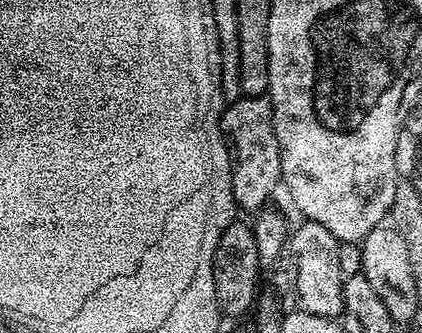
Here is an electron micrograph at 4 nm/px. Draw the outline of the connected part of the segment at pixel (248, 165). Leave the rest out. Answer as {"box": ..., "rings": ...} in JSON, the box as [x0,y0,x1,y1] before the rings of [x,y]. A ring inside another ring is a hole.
{"box":[222,95,281,212],"rings":[[[268,95],[244,96],[228,105],[222,111],[222,131],[226,135],[226,143],[230,148],[232,194],[235,195],[237,205],[242,211],[258,212],[270,203],[269,198],[281,184],[281,151],[279,150],[278,138],[274,132],[273,104]]]}

